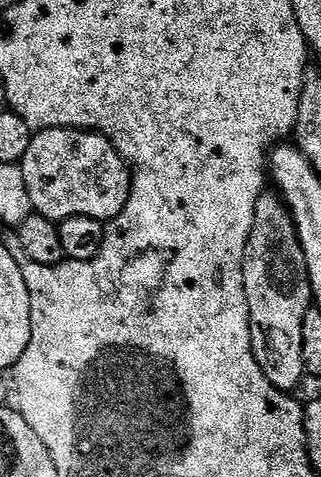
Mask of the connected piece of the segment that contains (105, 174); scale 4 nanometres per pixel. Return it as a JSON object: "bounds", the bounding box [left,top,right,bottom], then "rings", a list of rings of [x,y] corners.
{"bounds":[20,128,133,222],"rings":[[[84,128],[34,131],[31,146],[27,146],[20,165],[34,213],[54,222],[76,216],[108,222],[129,201],[133,173],[119,150],[100,132],[86,132]]]}

